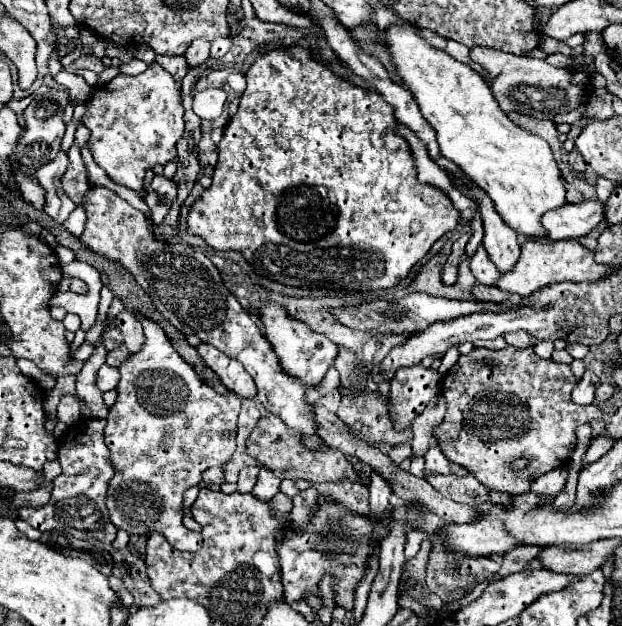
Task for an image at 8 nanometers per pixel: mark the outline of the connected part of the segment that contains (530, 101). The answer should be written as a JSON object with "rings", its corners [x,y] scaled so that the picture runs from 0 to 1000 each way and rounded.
{"rings":[[[760,75],[754,94],[777,107],[786,126],[786,142],[793,145],[793,155],[812,181],[831,177],[838,184],[850,184],[860,190],[889,190],[895,181],[921,177],[934,161],[944,158],[941,139],[928,139],[918,133],[915,110],[895,110],[876,101],[873,94],[834,91],[789,75]]]}

